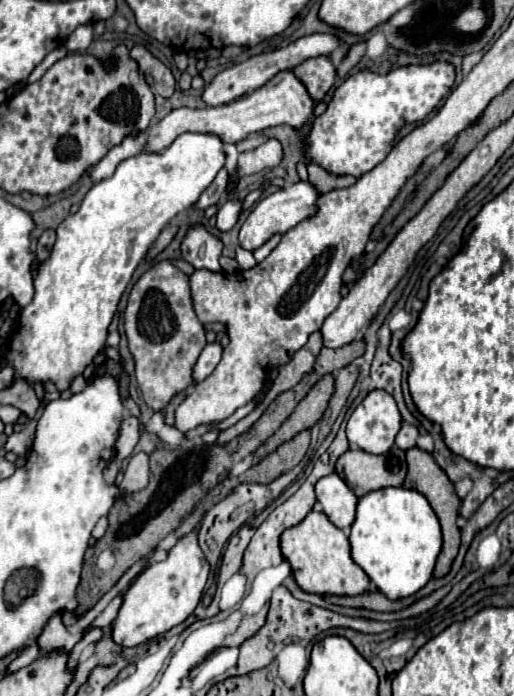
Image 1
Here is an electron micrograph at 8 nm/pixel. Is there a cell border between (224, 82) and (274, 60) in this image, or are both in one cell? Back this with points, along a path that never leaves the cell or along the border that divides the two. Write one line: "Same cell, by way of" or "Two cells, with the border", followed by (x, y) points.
Same cell, by way of (246, 65)

